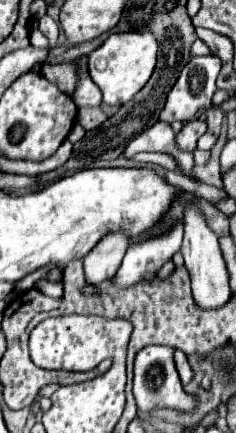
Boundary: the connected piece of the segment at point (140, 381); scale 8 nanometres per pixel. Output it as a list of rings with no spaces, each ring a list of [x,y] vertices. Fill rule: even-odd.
[[[147,345],[137,353],[133,395],[135,395],[137,407],[141,411],[153,411],[159,407],[171,407],[171,409],[181,409],[181,411],[195,409],[195,399],[189,397],[181,387],[181,379],[175,369],[173,353],[175,353],[175,349],[167,347],[167,345]]]

